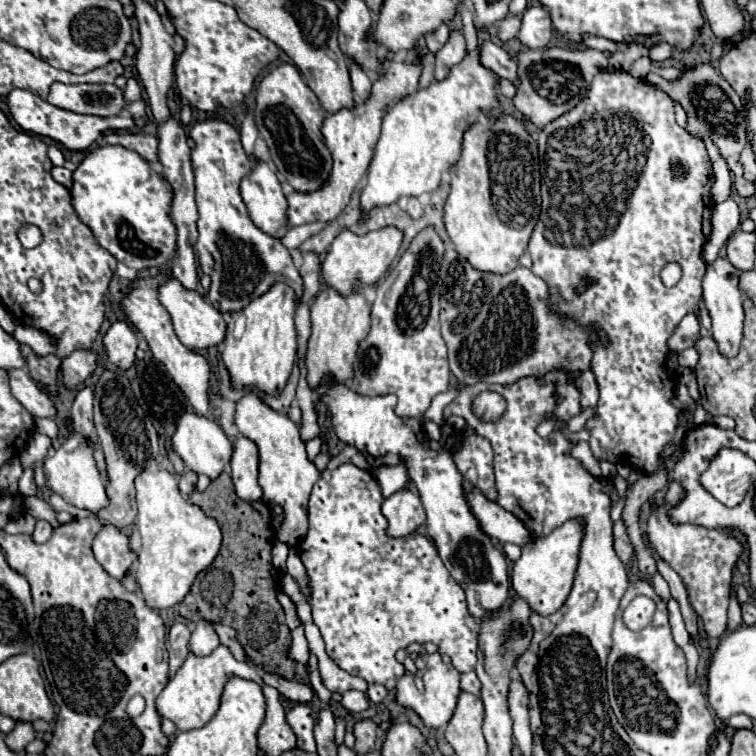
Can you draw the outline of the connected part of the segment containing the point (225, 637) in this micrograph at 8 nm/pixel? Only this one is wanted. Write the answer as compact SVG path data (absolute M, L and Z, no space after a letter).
M214 624L214 630L216 630L218 638L220 638L220 644L224 644L232 652L232 656L236 660L244 660L246 662L244 650L240 648L240 642L236 640L236 632L230 626L224 626L224 624Z

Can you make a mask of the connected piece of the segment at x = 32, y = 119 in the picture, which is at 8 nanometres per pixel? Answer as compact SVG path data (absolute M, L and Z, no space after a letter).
M14 88L8 94L8 108L10 114L14 116L14 120L22 126L22 130L26 132L34 132L38 136L48 136L56 142L60 142L62 146L70 148L70 150L86 150L92 142L96 142L108 128L110 130L134 130L136 122L130 114L126 116L114 116L114 118L100 118L100 116L84 116L84 114L76 114L76 112L68 112L62 110L58 106L52 106L50 102L42 100L40 96Z

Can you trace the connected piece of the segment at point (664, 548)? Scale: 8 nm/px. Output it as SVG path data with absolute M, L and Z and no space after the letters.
M672 480L666 486L666 496L660 504L660 508L650 514L646 536L654 548L654 552L666 560L678 576L684 580L688 588L688 596L692 602L692 608L700 616L703 629L708 638L718 638L724 634L727 628L727 613L730 602L730 588L732 578L738 568L738 560L744 552L744 544L732 536L728 528L704 528L696 524L672 524L670 520L670 508L678 506L686 498L686 488Z

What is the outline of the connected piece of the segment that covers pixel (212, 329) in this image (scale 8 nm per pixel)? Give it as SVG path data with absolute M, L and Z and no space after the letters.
M170 278L168 282L164 282L160 286L160 304L168 310L176 336L180 338L180 342L190 348L190 350L208 350L212 346L218 346L224 340L226 334L226 322L222 318L222 314L208 304L198 292L188 292L186 288L182 288L182 284L174 278Z

